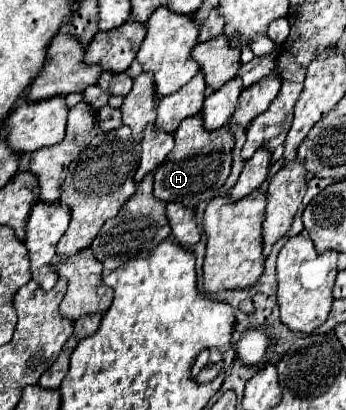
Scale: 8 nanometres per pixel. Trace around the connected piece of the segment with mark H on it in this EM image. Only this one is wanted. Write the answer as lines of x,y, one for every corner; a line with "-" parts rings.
200,113
196,117
184,119
174,131
174,137
176,145
170,151
170,157
154,173
154,195
168,203
184,203
186,207
196,207
198,203
214,199
220,187
226,183
232,167
234,133
230,131
230,125
206,131

